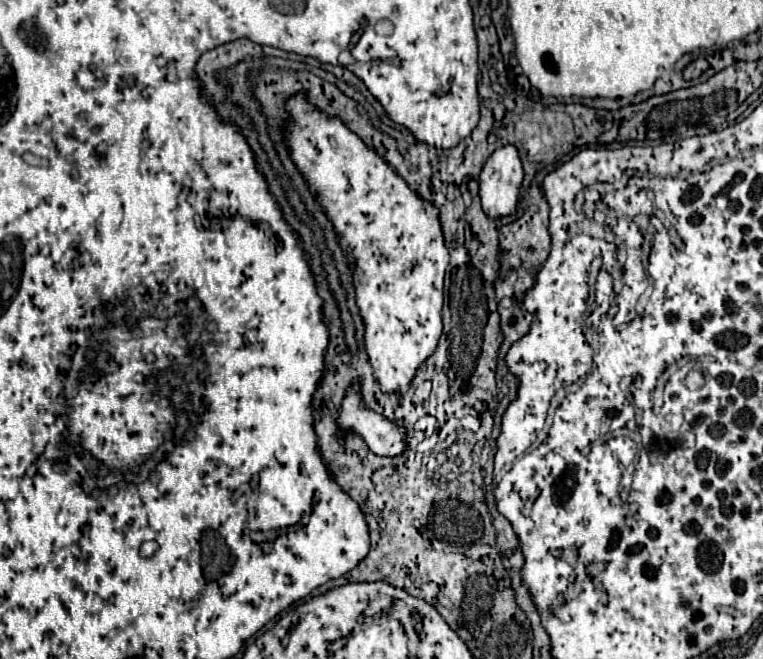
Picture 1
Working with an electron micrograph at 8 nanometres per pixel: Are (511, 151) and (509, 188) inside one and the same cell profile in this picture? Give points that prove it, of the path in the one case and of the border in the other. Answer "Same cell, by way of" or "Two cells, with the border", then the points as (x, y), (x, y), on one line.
Same cell, by way of (507, 188)

